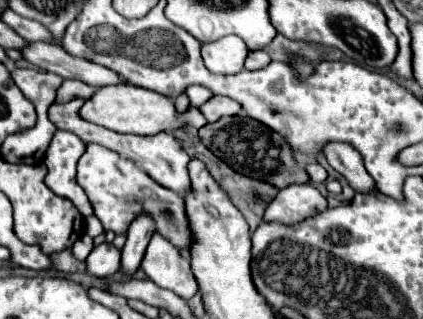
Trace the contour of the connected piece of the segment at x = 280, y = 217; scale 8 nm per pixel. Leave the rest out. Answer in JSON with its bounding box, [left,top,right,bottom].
[264,184,328,224]

